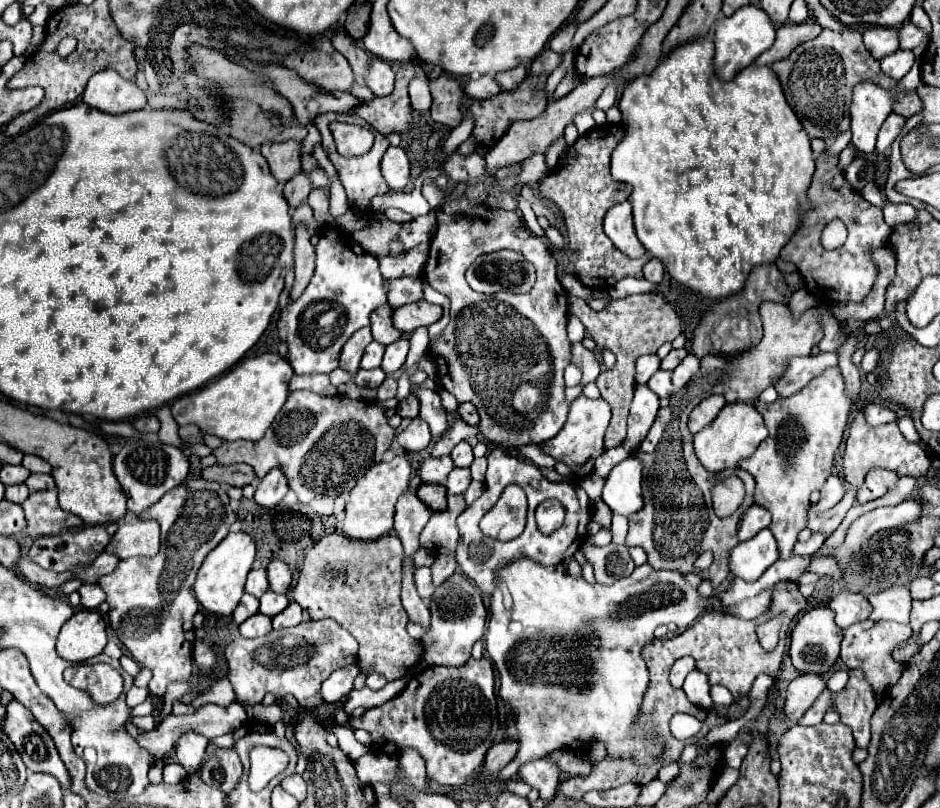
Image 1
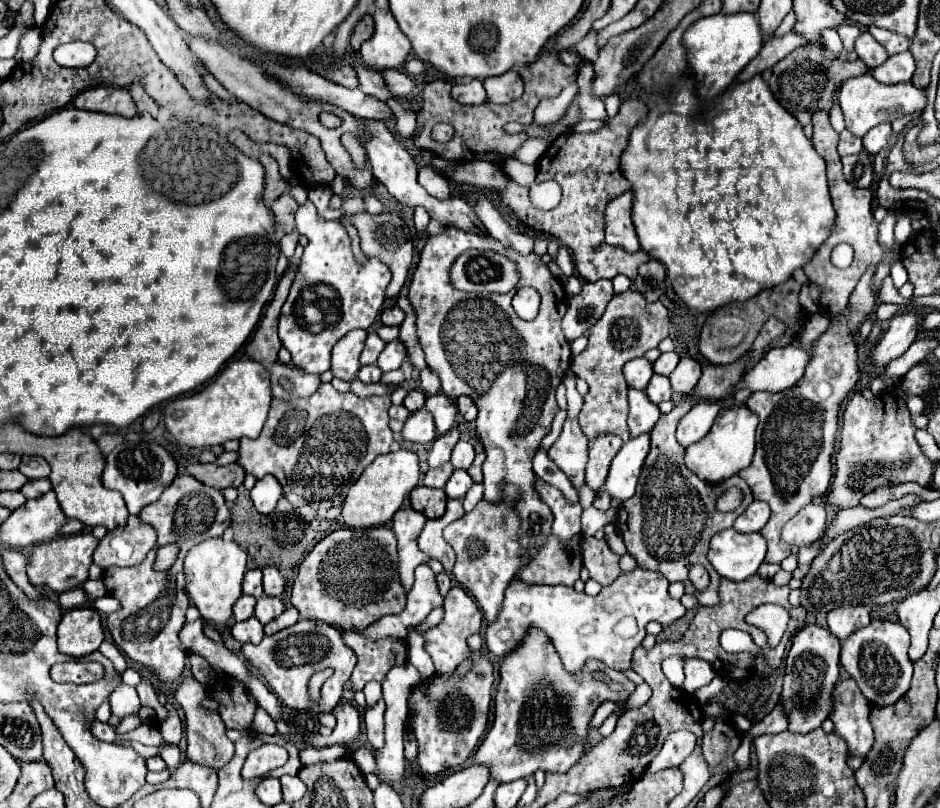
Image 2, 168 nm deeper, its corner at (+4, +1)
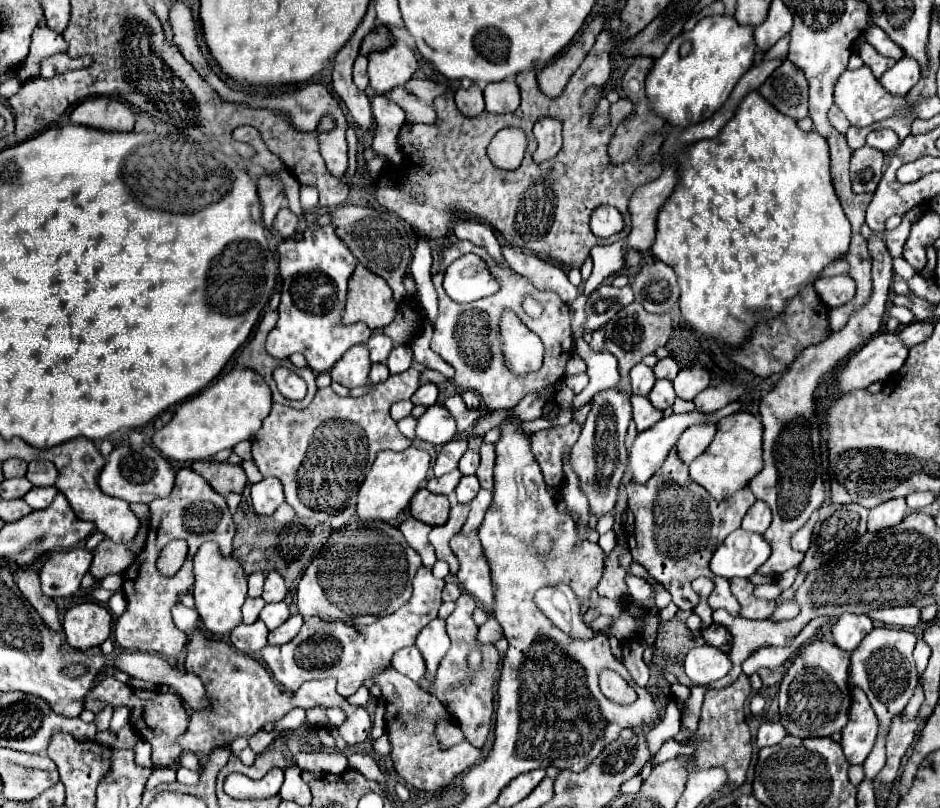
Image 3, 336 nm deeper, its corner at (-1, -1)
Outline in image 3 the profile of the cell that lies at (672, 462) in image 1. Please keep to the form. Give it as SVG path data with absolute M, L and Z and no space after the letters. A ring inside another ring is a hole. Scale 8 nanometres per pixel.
M676 450L664 460L658 474L654 474L644 484L628 484L628 512L626 512L626 538L630 552L638 564L642 564L670 594L672 602L680 610L692 610L700 596L690 588L690 582L698 576L710 578L716 586L712 590L710 608L724 608L732 616L740 616L740 604L730 592L730 582L726 578L714 576L708 562L714 550L724 542L724 538L740 528L740 522L748 508L756 502L750 488L736 492L730 500L716 502L702 486L694 484L688 476L688 466L676 456Z

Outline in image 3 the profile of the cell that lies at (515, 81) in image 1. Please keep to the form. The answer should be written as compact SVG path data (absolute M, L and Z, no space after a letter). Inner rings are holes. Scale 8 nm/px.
M514 80L492 82L484 88L484 102L490 114L514 112L520 106L520 90Z

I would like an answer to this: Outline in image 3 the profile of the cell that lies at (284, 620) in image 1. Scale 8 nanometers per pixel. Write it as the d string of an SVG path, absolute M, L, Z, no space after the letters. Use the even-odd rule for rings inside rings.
M300 614L290 616L280 628L276 628L276 630L272 630L272 632L268 634L268 644L270 644L270 646L288 644L288 642L298 634L300 626L302 626L302 616L300 616Z

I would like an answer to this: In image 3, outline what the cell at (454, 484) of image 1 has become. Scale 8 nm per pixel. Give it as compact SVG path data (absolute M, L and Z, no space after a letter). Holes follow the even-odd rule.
M462 476L460 484L456 486L456 500L460 504L468 504L480 490L480 484L478 484L478 478L476 476Z

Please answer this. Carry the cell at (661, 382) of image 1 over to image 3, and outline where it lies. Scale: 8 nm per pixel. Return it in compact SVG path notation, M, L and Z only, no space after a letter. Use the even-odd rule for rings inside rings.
M656 380L652 392L650 392L650 402L658 408L658 410L666 410L674 404L676 400L676 394L674 394L674 388L672 388L672 382L668 380Z

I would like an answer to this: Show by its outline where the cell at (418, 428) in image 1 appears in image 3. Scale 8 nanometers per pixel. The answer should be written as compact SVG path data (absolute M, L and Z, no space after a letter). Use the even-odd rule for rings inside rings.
M434 404L418 418L416 436L436 446L446 444L456 436L456 420L446 412L446 408Z

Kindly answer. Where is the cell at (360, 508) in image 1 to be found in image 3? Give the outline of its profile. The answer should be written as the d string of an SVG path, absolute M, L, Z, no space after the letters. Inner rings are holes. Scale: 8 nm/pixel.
M414 446L402 452L392 452L392 450L378 452L370 472L366 474L358 490L358 504L356 504L358 518L360 520L382 520L382 522L394 520L410 504L412 496L420 490L422 482L426 480L428 466L430 466L430 454Z

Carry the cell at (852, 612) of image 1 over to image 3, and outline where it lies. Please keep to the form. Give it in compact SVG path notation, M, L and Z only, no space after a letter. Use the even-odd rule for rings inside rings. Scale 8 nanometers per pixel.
M844 614L840 620L832 626L834 642L846 652L854 652L862 638L872 632L872 620L868 616L858 616L858 614Z

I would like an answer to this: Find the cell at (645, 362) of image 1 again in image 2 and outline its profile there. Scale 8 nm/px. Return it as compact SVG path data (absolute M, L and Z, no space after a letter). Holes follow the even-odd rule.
M637 358L625 364L623 368L625 380L629 384L629 388L637 388L637 390L645 390L647 382L653 376L653 364L647 358Z

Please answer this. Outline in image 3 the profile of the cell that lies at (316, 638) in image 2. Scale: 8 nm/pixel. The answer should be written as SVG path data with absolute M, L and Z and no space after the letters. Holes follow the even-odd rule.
M422 566L414 576L412 598L394 614L384 616L370 626L348 626L344 622L324 622L320 618L308 618L304 620L300 634L290 640L290 644L266 646L262 650L262 658L272 670L274 678L286 690L296 690L308 680L334 678L338 682L338 694L342 698L352 696L366 680L372 680L382 670L390 668L394 652L412 646L418 632L438 616L444 584L444 580L432 576L430 568Z

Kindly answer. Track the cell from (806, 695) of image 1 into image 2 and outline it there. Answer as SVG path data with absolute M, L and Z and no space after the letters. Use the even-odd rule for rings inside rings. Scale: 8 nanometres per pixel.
M777 704L759 724L753 724L751 726L751 736L761 736L761 734L779 734L783 730L787 730L789 726L789 720L787 720L787 714L783 712L783 706Z

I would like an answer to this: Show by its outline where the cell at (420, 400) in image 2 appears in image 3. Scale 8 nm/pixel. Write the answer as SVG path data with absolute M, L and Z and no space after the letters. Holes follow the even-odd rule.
M422 384L414 392L412 402L414 404L424 404L424 406L434 406L436 404L436 398L438 398L438 388L434 384Z

